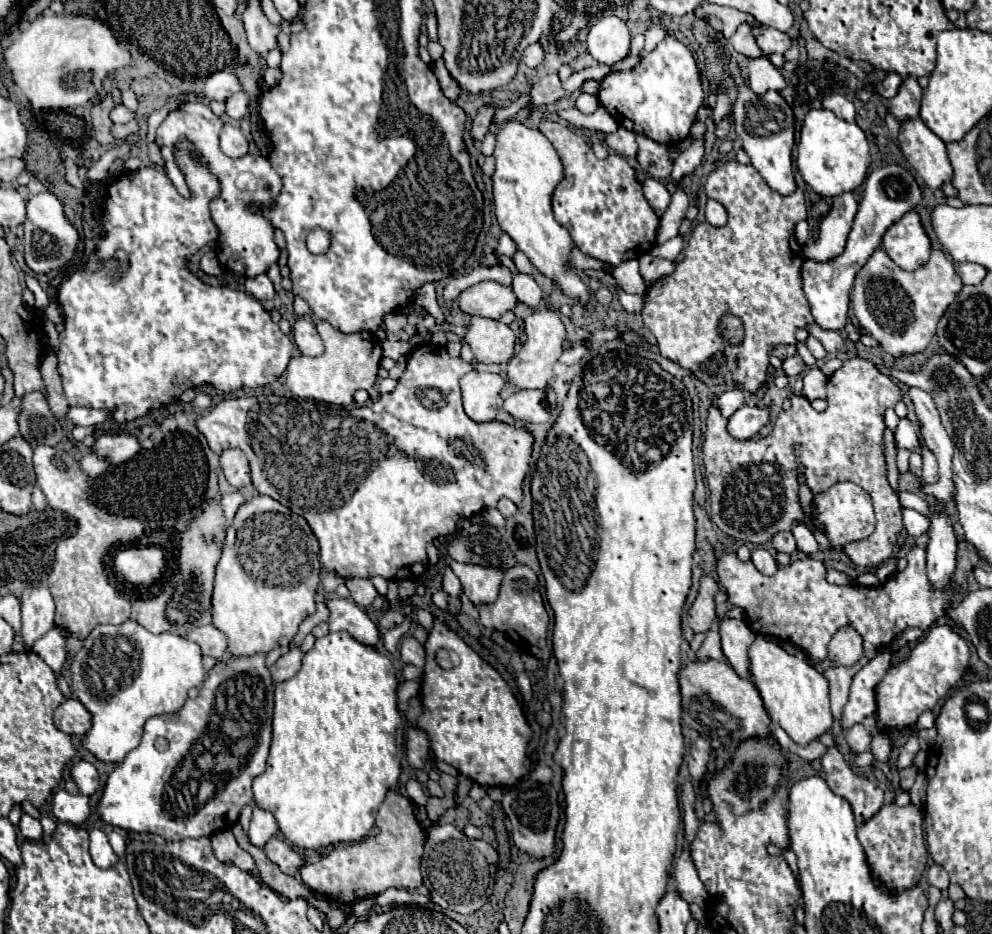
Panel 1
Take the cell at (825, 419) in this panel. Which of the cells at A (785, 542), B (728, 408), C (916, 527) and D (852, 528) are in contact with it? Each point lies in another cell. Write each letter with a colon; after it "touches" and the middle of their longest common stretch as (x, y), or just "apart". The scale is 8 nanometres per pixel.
A: touches (779, 531)
B: touches (719, 412)
C: touches (902, 518)
D: touches (872, 506)

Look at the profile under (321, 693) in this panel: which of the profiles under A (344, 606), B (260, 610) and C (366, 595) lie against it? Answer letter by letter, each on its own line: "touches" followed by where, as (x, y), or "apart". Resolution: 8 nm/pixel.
A: touches (352, 637)
B: apart
C: apart

